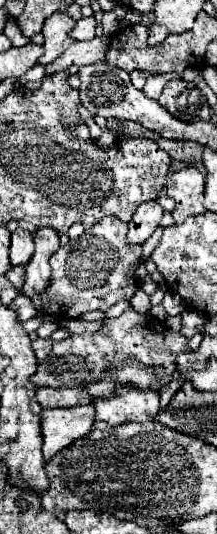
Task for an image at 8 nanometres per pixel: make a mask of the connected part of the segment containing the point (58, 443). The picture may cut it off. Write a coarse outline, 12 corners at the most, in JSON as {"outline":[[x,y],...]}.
{"outline":[[95,407],[43,409],[43,457],[49,461],[91,431]]}

